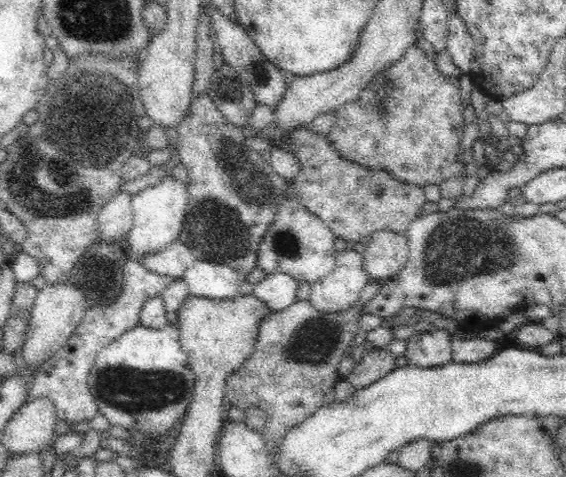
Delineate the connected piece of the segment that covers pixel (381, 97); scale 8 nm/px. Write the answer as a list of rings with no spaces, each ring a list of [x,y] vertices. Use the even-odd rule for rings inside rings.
[[[416,44],[406,49],[404,56],[389,69],[378,75],[368,88],[361,92],[356,102],[338,109],[329,134],[329,143],[344,160],[351,160],[362,169],[386,172],[403,184],[419,188],[438,186],[452,177],[464,177],[466,163],[460,155],[461,140],[467,123],[460,94],[459,78],[448,78],[437,69],[434,59],[429,58]]]

